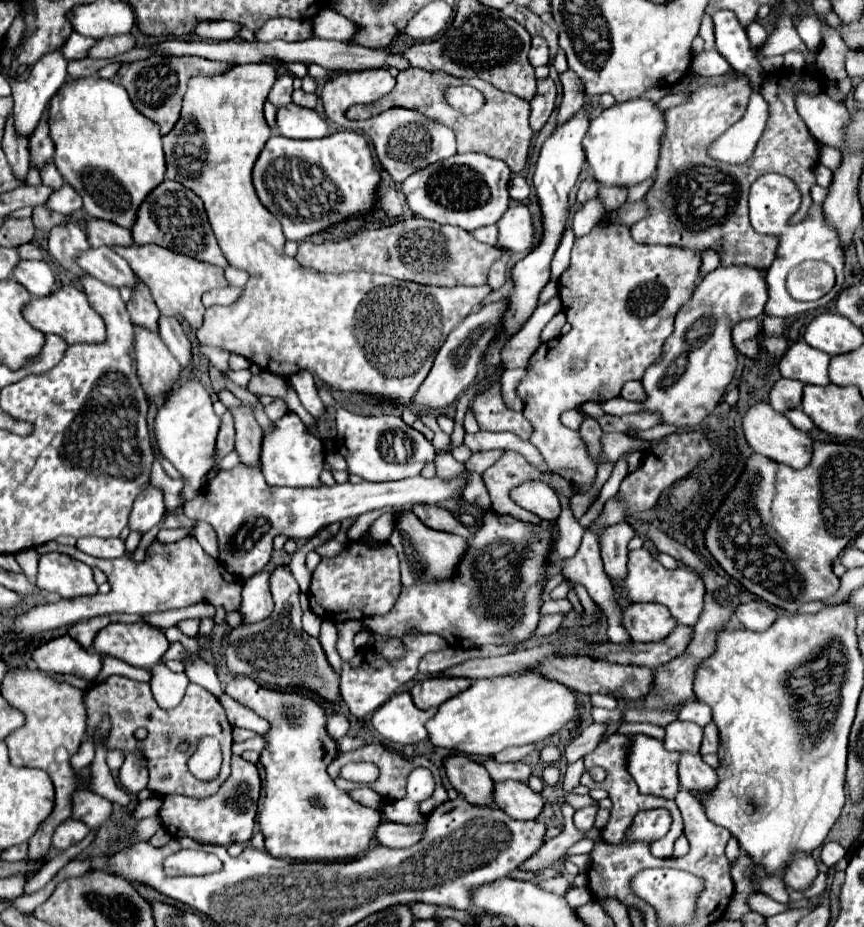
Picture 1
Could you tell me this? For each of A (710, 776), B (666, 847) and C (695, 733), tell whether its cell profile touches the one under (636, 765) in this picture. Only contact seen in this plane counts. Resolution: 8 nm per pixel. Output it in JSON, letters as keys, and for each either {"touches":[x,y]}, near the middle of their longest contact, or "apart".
{"A":{"touches":[677,771]},"B":{"touches":[634,779]},"C":{"touches":[668,749]}}

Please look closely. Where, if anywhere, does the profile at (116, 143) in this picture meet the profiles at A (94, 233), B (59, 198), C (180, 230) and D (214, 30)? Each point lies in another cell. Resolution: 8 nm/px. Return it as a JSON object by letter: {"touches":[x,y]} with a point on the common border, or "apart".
{"A":{"touches":[109,221]},"B":{"touches":[77,191]},"C":{"touches":[141,204]},"D":"apart"}

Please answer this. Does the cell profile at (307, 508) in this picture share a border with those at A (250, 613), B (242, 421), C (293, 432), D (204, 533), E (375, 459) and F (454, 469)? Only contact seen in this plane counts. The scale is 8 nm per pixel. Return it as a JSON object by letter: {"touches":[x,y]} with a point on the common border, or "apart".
{"A":{"touches":[252,575]},"B":{"touches":[249,464]},"C":{"touches":[285,485]},"D":{"touches":[216,536]},"E":{"touches":[390,480]},"F":{"touches":[450,478]}}

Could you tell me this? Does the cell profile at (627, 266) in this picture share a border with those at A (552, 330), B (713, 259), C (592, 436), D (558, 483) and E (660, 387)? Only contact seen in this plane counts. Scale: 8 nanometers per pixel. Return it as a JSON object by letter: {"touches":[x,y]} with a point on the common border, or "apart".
{"A":{"touches":[565,314]},"B":{"touches":[701,266]},"C":{"touches":[586,447]},"D":{"touches":[565,479]},"E":{"touches":[673,329]}}

